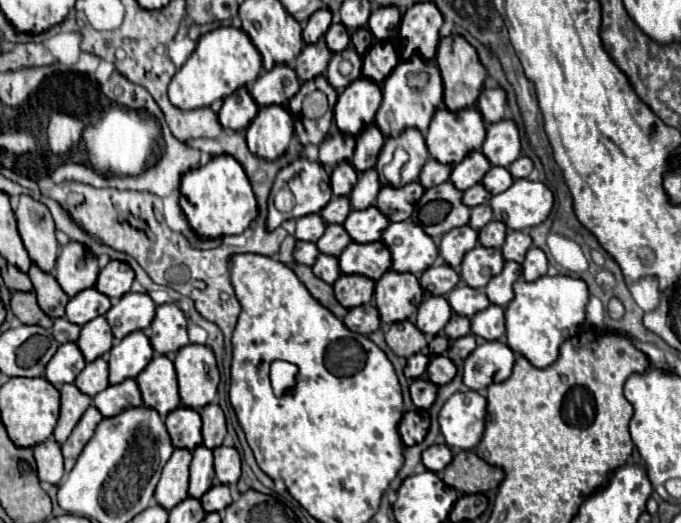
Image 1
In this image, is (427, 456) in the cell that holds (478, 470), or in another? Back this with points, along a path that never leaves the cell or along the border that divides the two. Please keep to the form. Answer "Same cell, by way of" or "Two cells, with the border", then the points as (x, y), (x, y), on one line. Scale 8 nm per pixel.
Two cells, with the border (440, 475), (441, 472), (450, 464), (450, 461), (452, 461), (454, 451)

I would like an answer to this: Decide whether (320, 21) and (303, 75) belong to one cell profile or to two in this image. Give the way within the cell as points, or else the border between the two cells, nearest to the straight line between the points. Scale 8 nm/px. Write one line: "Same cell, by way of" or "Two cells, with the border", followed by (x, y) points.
Two cells, with the border (305, 44), (313, 45), (314, 43), (317, 43), (320, 39), (324, 38)

